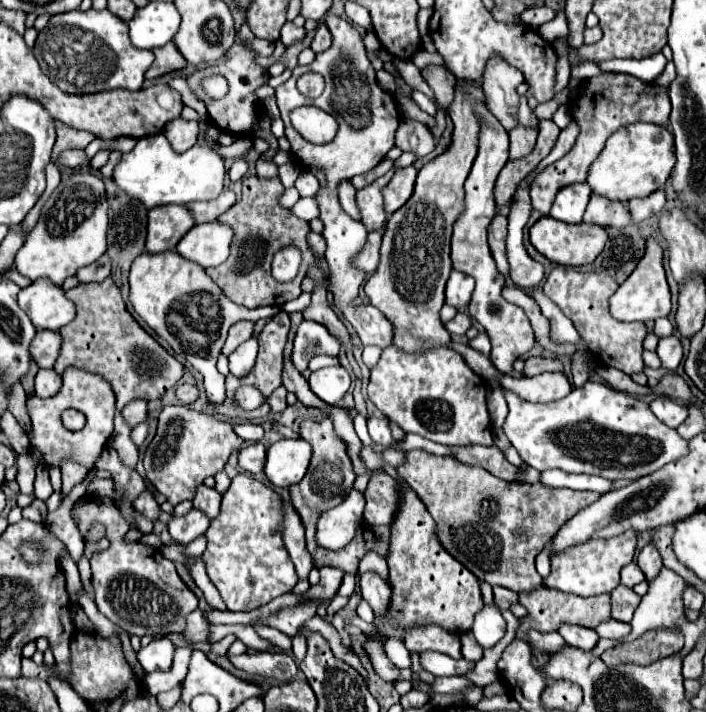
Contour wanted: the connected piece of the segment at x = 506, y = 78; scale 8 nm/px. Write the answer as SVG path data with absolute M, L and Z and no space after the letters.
M491 56L483 72L483 92L487 96L487 108L505 130L517 126L515 112L519 104L517 86L523 82L523 72L507 64L501 56Z

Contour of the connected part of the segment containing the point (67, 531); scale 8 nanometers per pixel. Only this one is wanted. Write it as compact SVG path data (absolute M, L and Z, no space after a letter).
M86 481L77 484L62 501L61 507L47 514L45 521L47 528L66 545L76 563L84 554L85 544L79 529L74 524L70 510L80 497L86 495L86 485Z

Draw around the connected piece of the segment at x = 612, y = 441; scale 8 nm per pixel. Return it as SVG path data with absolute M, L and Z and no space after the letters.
M587 380L587 384L583 384L581 388L573 388L571 394L565 396L563 400L551 404L525 402L507 388L503 388L503 396L509 406L503 430L511 440L513 448L519 452L519 456L529 466L541 472L559 468L571 474L599 474L607 480L639 480L641 476L653 474L665 464L689 454L689 442L683 440L677 434L677 430L667 428L659 418L655 418L641 398L615 390L607 384Z

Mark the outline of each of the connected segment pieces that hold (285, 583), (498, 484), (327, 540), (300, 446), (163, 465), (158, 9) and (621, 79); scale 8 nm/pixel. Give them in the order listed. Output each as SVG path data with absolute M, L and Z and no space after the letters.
M237 474L231 480L229 490L223 494L221 512L211 520L205 534L207 550L203 552L203 560L227 610L249 612L295 588L299 576L283 548L277 526L281 502L283 500L275 490L245 474Z
M425 450L405 452L405 462L397 468L397 474L417 492L427 512L435 520L435 532L443 548L469 568L479 580L493 586L509 588L517 594L533 592L543 586L543 578L535 570L535 556L545 548L551 536L581 508L597 500L595 492L579 492L571 488L549 488L543 484L521 484L521 482L503 482L497 476L489 474L481 466L467 466L455 458L437 458Z
M352 489L339 506L323 512L317 522L319 546L329 546L331 550L347 546L353 540L357 526L363 518L363 508L365 508L363 494Z
M303 438L297 440L279 440L269 446L265 476L271 484L279 488L289 488L299 484L307 474L313 448Z
M165 406L159 414L159 428L153 442L147 448L143 466L147 470L147 480L161 492L173 506L181 500L193 500L195 490L207 476L221 472L233 450L239 450L243 440L235 436L229 422L217 420L193 408L185 406Z
M149 2L145 8L139 8L135 12L135 16L131 18L129 36L131 36L131 42L135 48L153 50L153 48L159 48L159 46L165 46L167 42L171 42L175 32L179 30L179 24L181 24L181 16L173 2Z
M601 74L593 76L581 82L579 94L571 100L571 116L579 126L579 136L573 144L573 148L557 162L547 166L531 184L531 206L539 210L541 214L549 214L549 208L553 204L553 198L559 188L573 184L573 182L585 182L587 172L591 164L601 154L605 140L619 130L621 126L633 124L633 122L653 122L659 126L669 124L669 112L671 102L665 86L649 84L643 80L637 80L631 74Z

